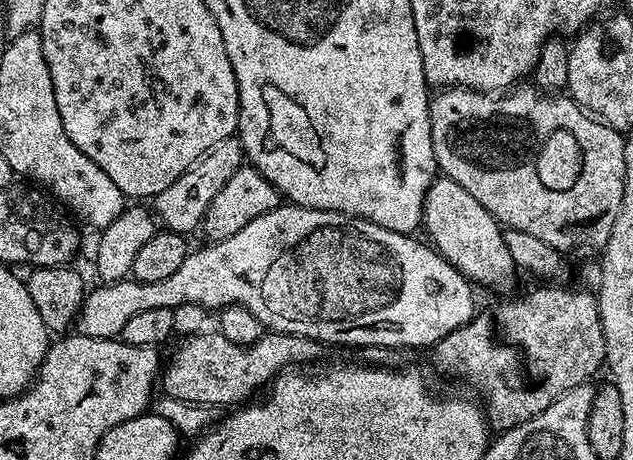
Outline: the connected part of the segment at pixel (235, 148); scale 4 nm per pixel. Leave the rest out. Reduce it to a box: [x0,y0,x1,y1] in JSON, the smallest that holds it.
[152,135,243,234]

